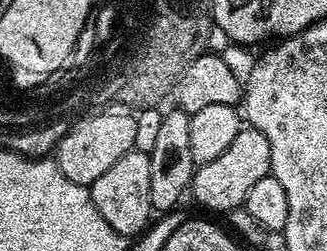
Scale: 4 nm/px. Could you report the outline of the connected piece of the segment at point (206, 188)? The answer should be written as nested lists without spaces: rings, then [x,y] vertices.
[[[244,128],[238,133],[236,140],[232,140],[232,144],[228,144],[228,148],[224,148],[224,152],[216,156],[216,160],[208,160],[208,164],[195,169],[188,190],[190,194],[194,193],[195,200],[206,209],[203,211],[229,212],[241,207],[245,203],[248,192],[252,192],[253,186],[267,178],[269,174],[270,153],[264,132]]]

